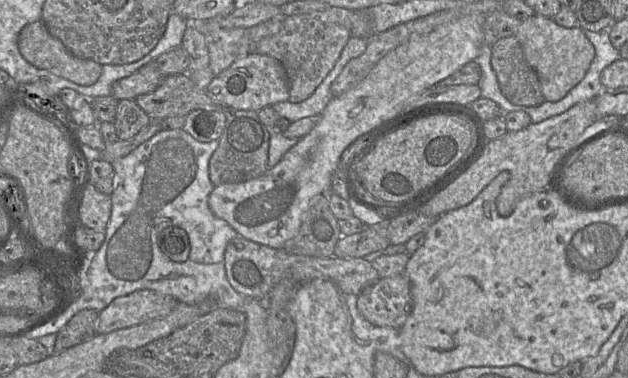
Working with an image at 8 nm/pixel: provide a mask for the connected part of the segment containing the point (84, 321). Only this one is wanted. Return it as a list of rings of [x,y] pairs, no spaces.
[[[83,309],[75,314],[57,333],[54,352],[62,352],[93,337],[98,314],[94,309]]]

